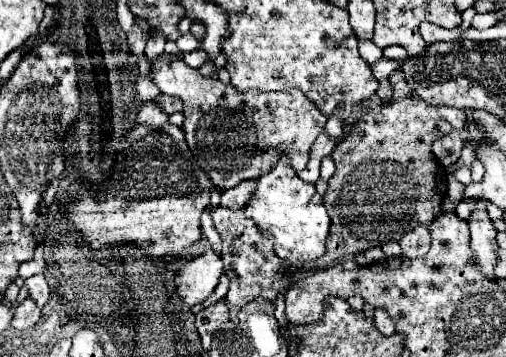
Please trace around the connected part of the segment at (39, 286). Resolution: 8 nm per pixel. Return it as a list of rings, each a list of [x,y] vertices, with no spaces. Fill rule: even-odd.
[[[37,274],[37,276],[27,278],[27,280],[25,280],[25,288],[31,292],[31,296],[33,296],[33,300],[39,304],[39,308],[49,300],[50,288],[49,284],[47,284],[45,274],[41,274],[41,276]]]

